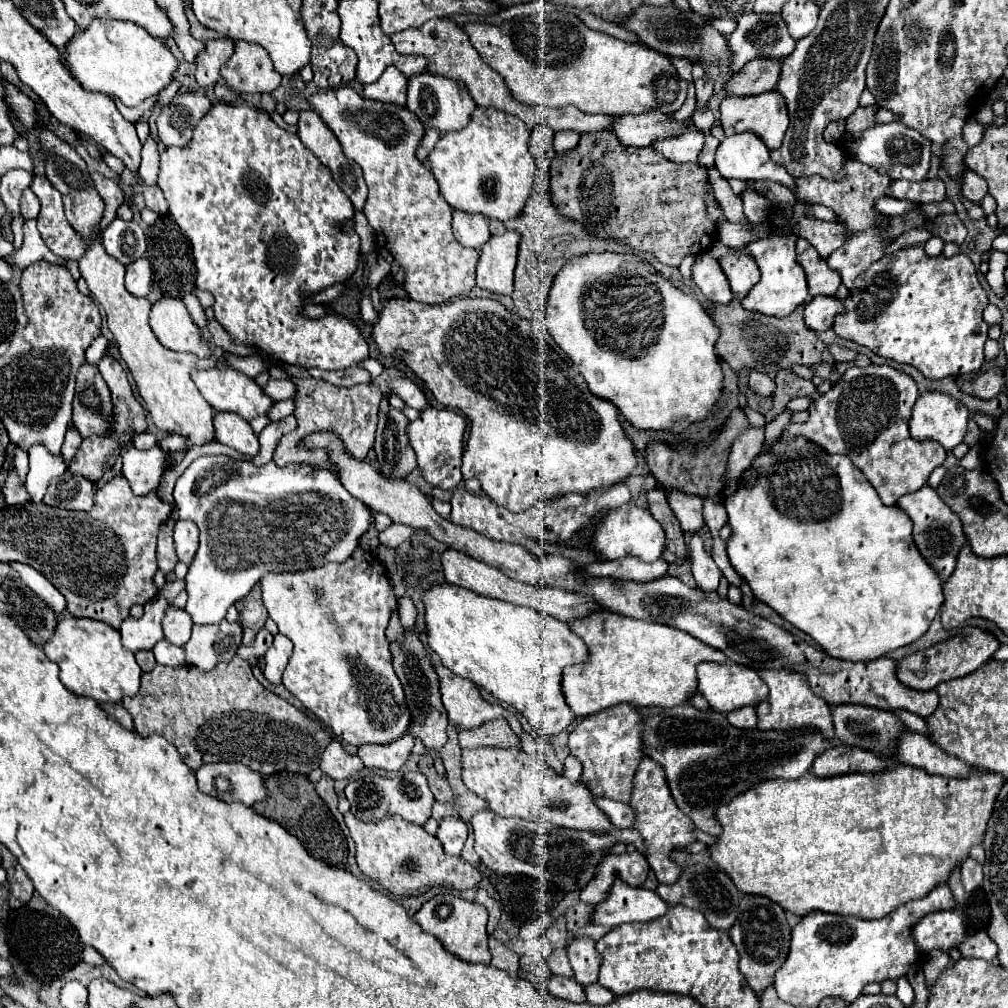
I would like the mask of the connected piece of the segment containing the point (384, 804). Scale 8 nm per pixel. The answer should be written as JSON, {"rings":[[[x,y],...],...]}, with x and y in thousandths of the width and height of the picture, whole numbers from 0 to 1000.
{"rings":[[[399,767],[395,771],[357,771],[351,773],[343,779],[341,783],[343,793],[349,799],[349,807],[363,816],[377,814],[385,809],[397,809],[401,814],[411,816],[411,818],[421,818],[429,811],[429,799],[431,799],[431,789],[425,781],[425,773],[419,767]]]}

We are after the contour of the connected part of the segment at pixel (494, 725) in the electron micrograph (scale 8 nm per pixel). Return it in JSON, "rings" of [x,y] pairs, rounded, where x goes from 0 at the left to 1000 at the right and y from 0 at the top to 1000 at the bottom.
{"rings":[[[498,713],[482,715],[474,723],[456,723],[456,741],[470,743],[470,741],[514,741],[514,731],[508,727],[506,719]]]}

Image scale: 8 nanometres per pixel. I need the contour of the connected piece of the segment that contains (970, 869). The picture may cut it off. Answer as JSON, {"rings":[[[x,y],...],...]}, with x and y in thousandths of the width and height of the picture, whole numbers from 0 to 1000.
{"rings":[[[960,850],[952,862],[952,870],[954,870],[954,878],[956,878],[958,886],[962,886],[964,882],[968,882],[974,876],[974,858],[966,856],[966,852]]]}

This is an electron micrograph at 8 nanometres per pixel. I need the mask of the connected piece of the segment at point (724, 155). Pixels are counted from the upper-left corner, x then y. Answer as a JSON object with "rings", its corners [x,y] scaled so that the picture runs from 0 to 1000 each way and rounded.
{"rings":[[[730,132],[720,136],[710,150],[710,168],[716,176],[736,178],[736,180],[770,180],[780,186],[786,186],[786,176],[764,160],[764,150],[756,144],[756,138],[748,132]]]}

